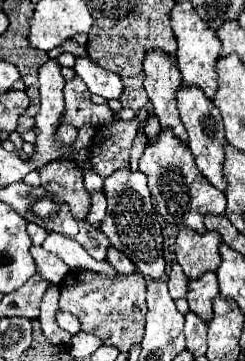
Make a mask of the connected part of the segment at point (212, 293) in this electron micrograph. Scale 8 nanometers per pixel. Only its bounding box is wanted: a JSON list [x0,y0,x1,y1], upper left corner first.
[187,271,219,321]

